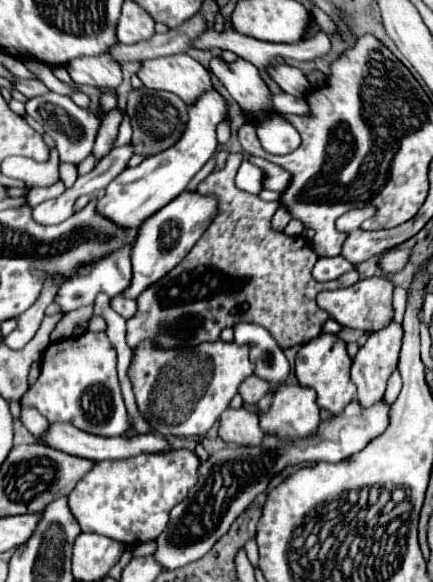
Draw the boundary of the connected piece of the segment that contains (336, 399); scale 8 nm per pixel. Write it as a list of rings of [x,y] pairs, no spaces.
[[[318,335],[316,339],[300,347],[296,355],[294,373],[302,387],[310,387],[316,391],[318,407],[336,415],[342,413],[348,401],[352,401],[356,395],[356,387],[350,381],[350,367],[352,367],[352,359],[346,353],[346,343],[336,335]]]

